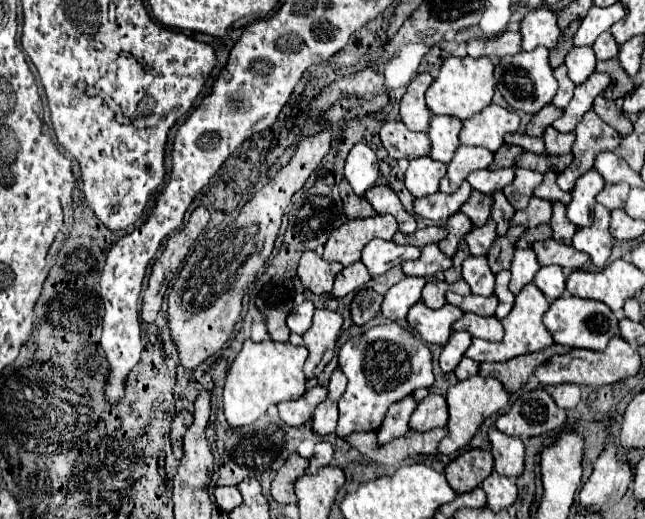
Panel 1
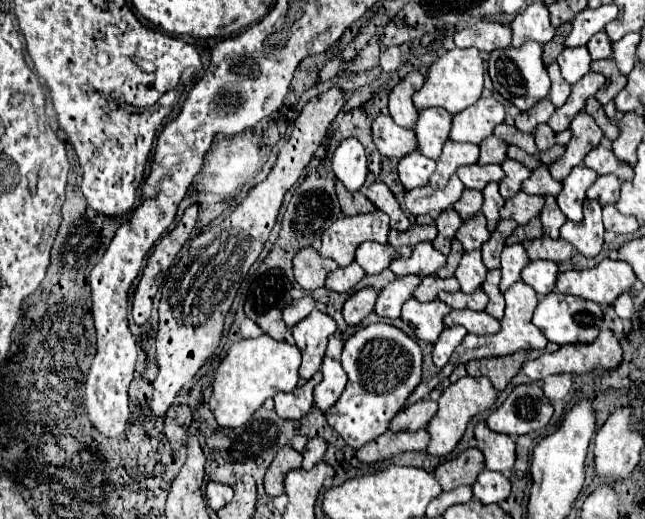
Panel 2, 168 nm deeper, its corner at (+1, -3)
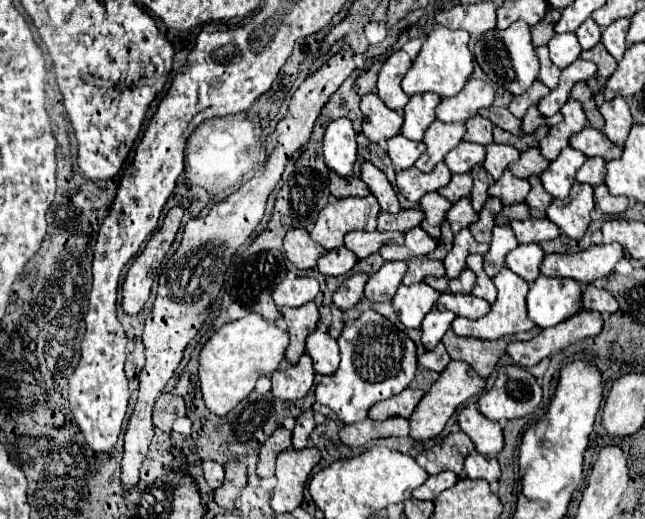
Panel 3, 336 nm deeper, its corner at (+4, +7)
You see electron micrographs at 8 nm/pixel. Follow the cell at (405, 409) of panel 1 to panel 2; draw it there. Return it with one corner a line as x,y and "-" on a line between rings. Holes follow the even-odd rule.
517,281
517,283
513,283
503,295
505,295
507,307
505,307
505,317
501,319
501,331
499,331
497,335
489,335
489,337
487,337
487,335
485,335
485,337
465,335
463,343
453,351
453,355
451,355
451,359
449,359
449,365
445,365
445,369
441,369
433,379
423,381
423,383
409,395
409,399
405,401
403,407
409,407
411,403
423,399
423,397
437,385
439,379
443,379
445,375
449,375
449,373
451,373
457,365
461,365
461,363
469,363
469,361
473,361
473,359
485,359
485,357
493,357
493,355
511,355
511,353
521,351
521,349
545,349
545,345
547,345
545,335
531,323
533,311
535,311
535,307
537,307
537,303
539,303
533,287
529,287
529,285
523,283
523,281

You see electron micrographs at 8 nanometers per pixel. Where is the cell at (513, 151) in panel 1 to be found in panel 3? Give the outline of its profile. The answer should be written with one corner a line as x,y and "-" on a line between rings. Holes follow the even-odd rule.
478,115
478,117
472,117
470,121
466,121
464,125
466,125
464,141
472,141
472,143
480,143
480,145
490,145
492,143
494,125
488,119

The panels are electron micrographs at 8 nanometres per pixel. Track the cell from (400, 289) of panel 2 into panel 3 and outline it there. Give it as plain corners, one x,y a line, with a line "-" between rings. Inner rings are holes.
386,261
364,287
364,297
370,301
392,301
402,275
406,273
406,261

